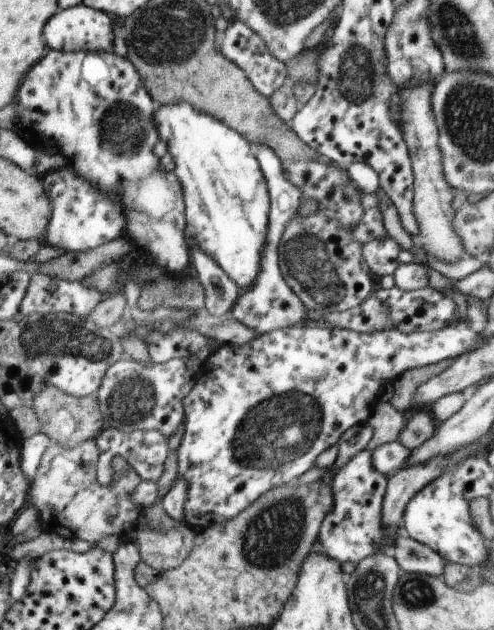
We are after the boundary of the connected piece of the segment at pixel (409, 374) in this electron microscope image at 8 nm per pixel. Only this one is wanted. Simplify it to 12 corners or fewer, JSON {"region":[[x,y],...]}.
{"region":[[456,357],[412,368],[394,381],[389,401],[408,413],[421,384],[451,366]]}

